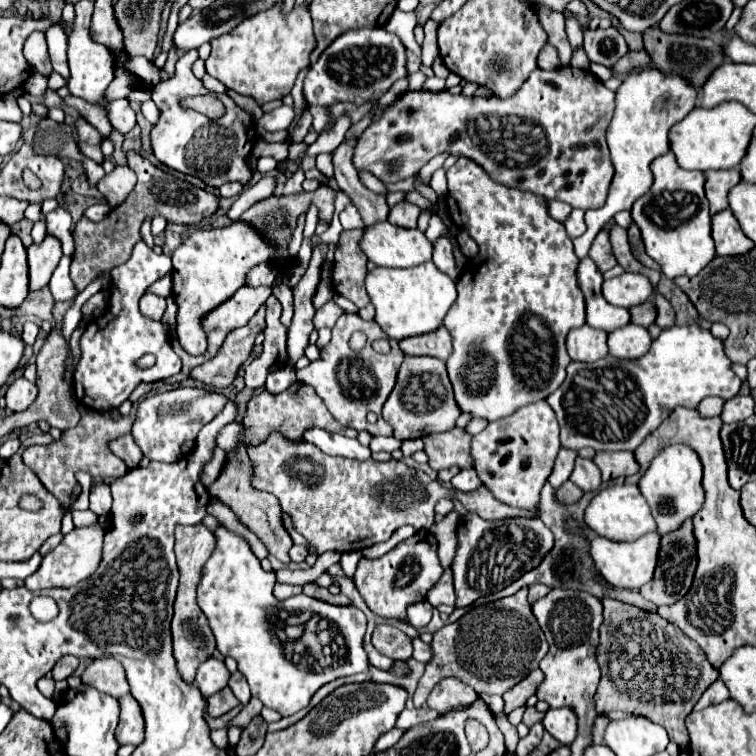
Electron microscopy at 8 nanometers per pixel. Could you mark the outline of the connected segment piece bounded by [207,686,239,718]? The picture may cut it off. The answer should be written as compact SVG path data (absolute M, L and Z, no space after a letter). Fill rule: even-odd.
M229 686L223 688L221 692L209 696L207 702L209 702L209 714L211 714L213 718L223 716L225 712L233 710L235 706L239 706L239 700L233 696L233 692L229 692Z

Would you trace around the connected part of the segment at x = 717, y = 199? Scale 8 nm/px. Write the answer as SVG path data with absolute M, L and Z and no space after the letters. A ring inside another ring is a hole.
M709 170L707 174L707 184L705 184L705 194L711 204L711 214L717 214L725 208L729 208L727 194L729 190L741 182L739 170Z

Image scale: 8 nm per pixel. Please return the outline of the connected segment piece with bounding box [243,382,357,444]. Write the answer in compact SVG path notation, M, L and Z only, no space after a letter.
M295 382L291 388L287 388L285 392L277 394L277 396L273 396L269 392L263 392L259 396L251 398L249 406L247 406L247 414L243 418L243 424L247 426L245 442L251 442L251 444L257 444L259 440L265 440L265 436L273 430L283 432L291 440L301 440L303 430L311 428L311 426L319 426L319 428L325 428L329 432L339 432L339 434L345 434L349 438L357 436L357 430L337 424L337 420L333 420L331 412L325 408L325 404L317 396L317 392L313 388L309 388L307 384L301 384L301 382Z

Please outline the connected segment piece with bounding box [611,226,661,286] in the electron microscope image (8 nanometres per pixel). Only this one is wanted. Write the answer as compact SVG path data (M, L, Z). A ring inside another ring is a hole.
M613 226L611 228L611 246L613 246L613 254L619 262L619 266L623 266L625 272L637 272L637 274L643 274L651 280L653 286L657 286L659 282L659 272L657 270L651 270L651 268L645 268L633 254L631 254L631 248L629 248L629 242L627 242L627 230L619 228L619 226Z

